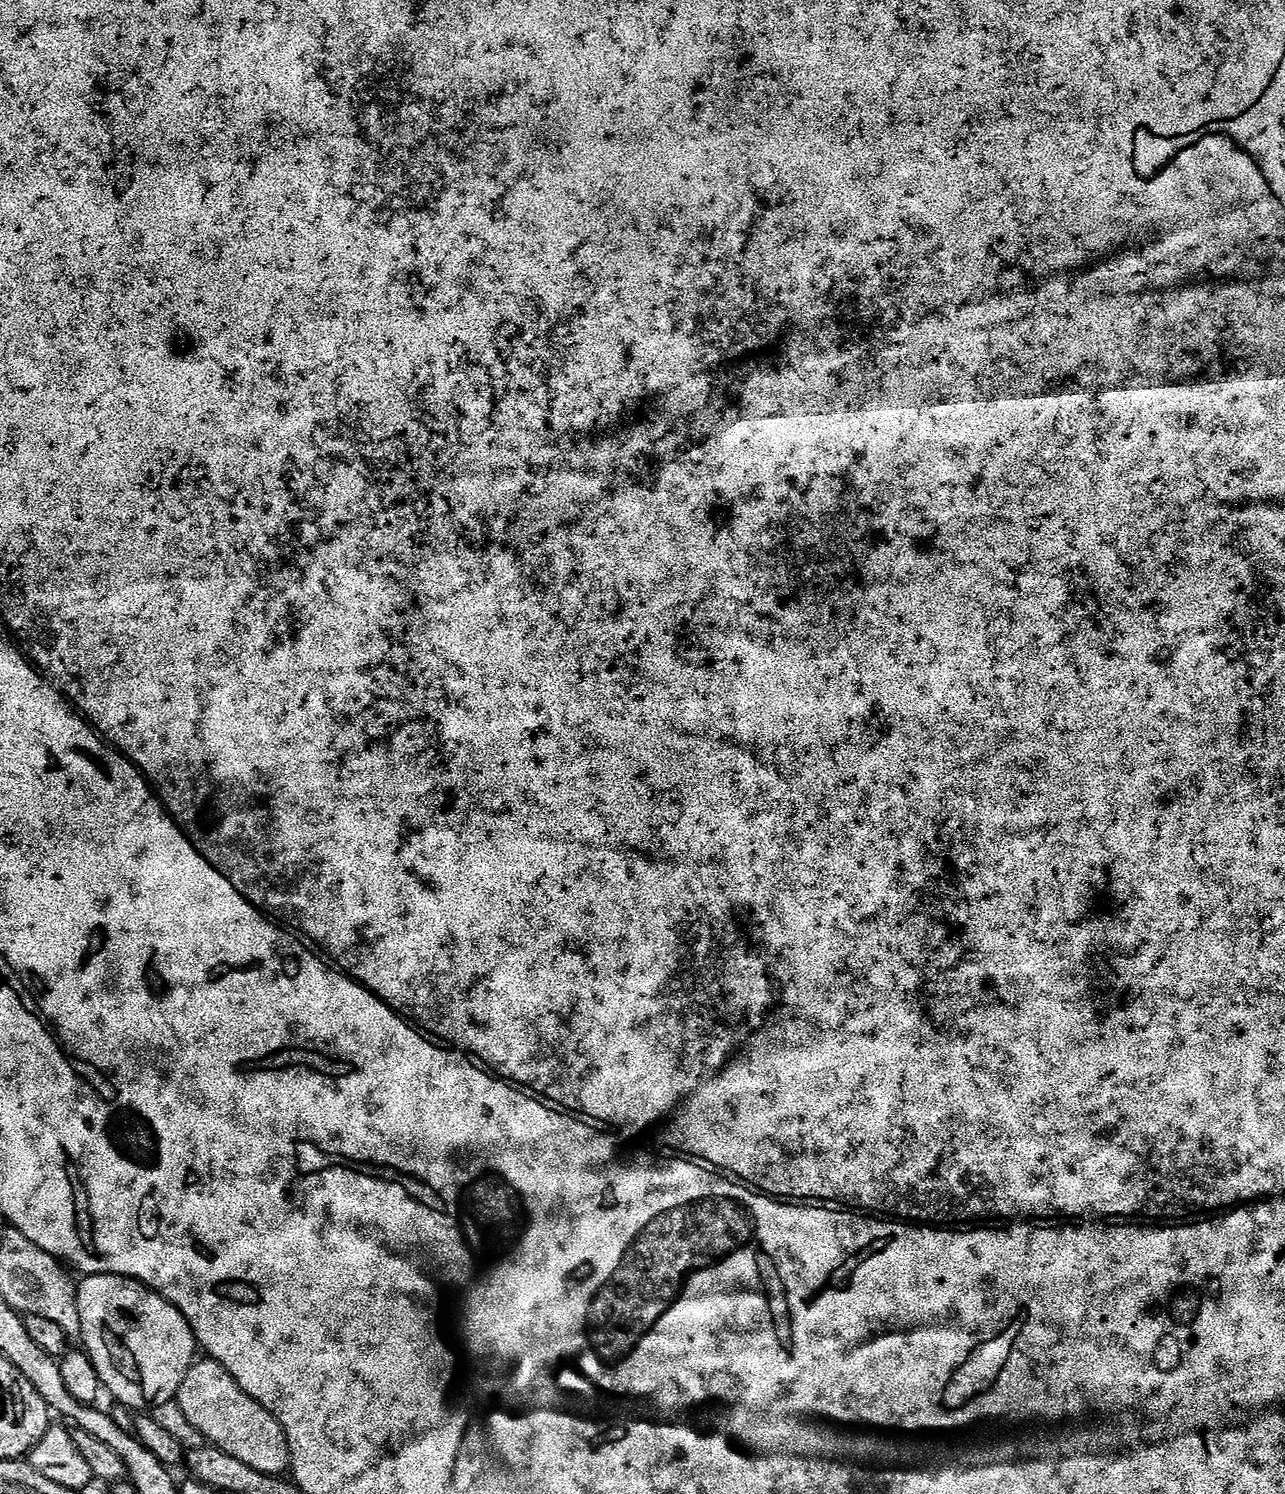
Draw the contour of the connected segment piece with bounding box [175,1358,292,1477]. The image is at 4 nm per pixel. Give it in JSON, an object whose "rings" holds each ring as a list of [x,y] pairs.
{"rings":[[[197,1359],[182,1382],[175,1403],[180,1404],[185,1422],[194,1431],[201,1432],[211,1447],[234,1454],[238,1462],[246,1462],[246,1466],[254,1466],[254,1470],[262,1474],[283,1477],[289,1471],[292,1459],[278,1418],[242,1391],[235,1378],[218,1361]]]}

